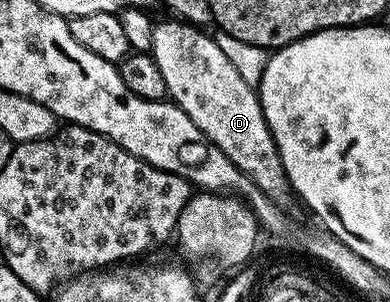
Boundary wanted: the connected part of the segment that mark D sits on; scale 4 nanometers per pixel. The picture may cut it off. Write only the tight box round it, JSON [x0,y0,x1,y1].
[150,17,290,201]

